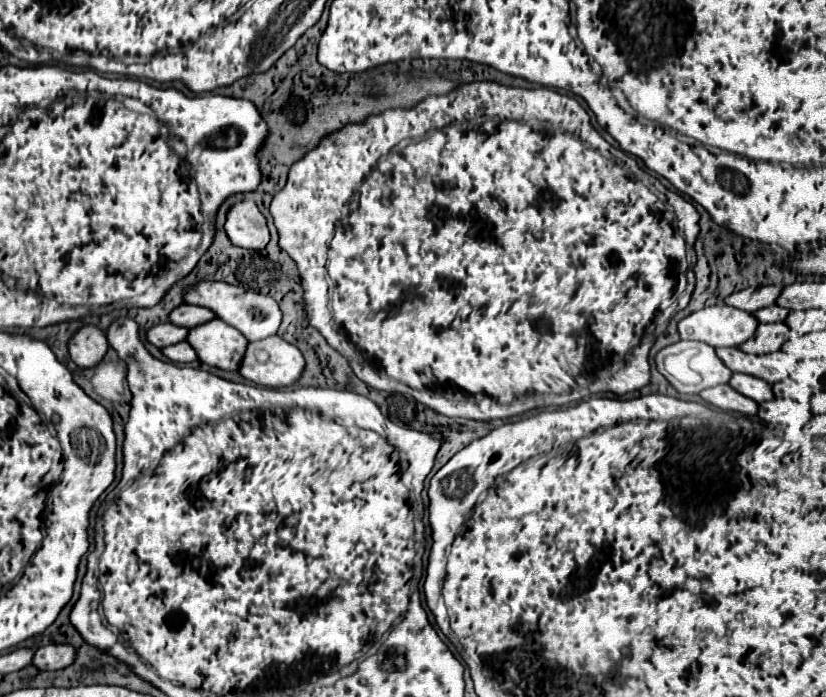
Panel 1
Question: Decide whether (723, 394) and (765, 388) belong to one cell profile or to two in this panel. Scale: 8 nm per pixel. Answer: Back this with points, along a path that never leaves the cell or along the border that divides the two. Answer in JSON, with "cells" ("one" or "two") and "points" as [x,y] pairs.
{"cells":"two","points":[[728,384],[735,391],[738,391],[745,397],[750,397],[758,404]]}

